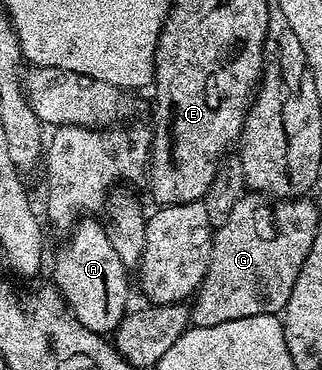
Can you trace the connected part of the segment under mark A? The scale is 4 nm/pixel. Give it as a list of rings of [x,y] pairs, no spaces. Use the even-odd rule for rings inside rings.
[[[87,216],[76,222],[69,234],[71,239],[56,252],[53,284],[67,302],[67,307],[71,309],[73,316],[77,320],[81,320],[81,324],[85,324],[85,328],[89,328],[89,332],[107,336],[117,329],[123,315],[128,313],[127,274],[129,274],[129,270],[128,267],[121,264],[121,256],[117,256],[113,244],[109,244],[106,225],[102,221],[93,222],[92,220],[92,217]]]

